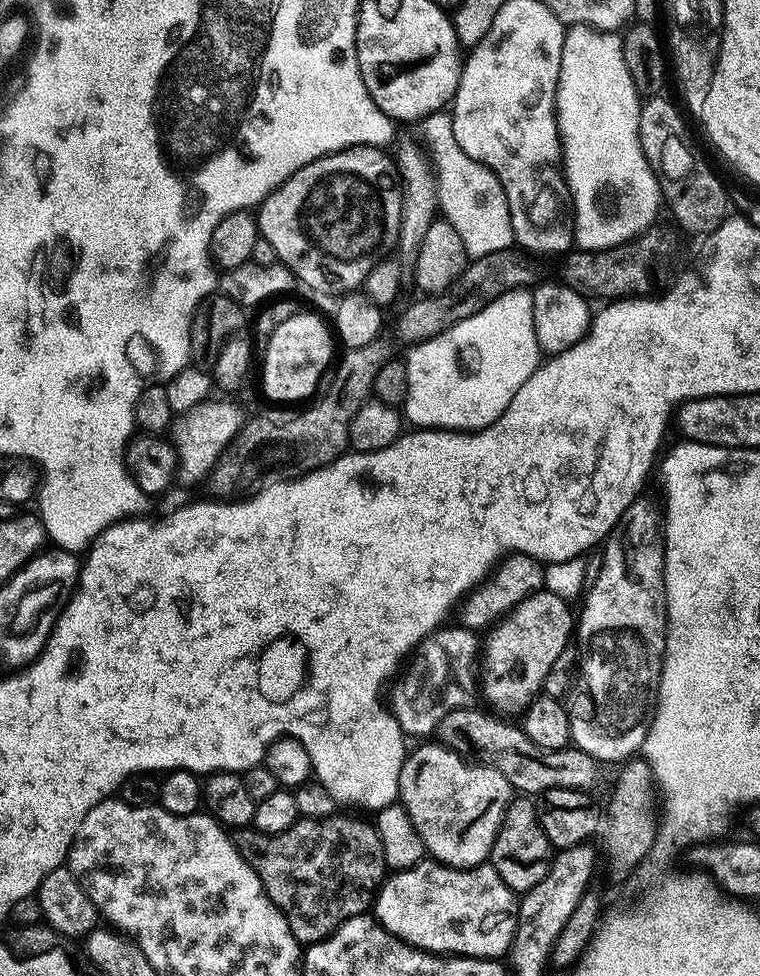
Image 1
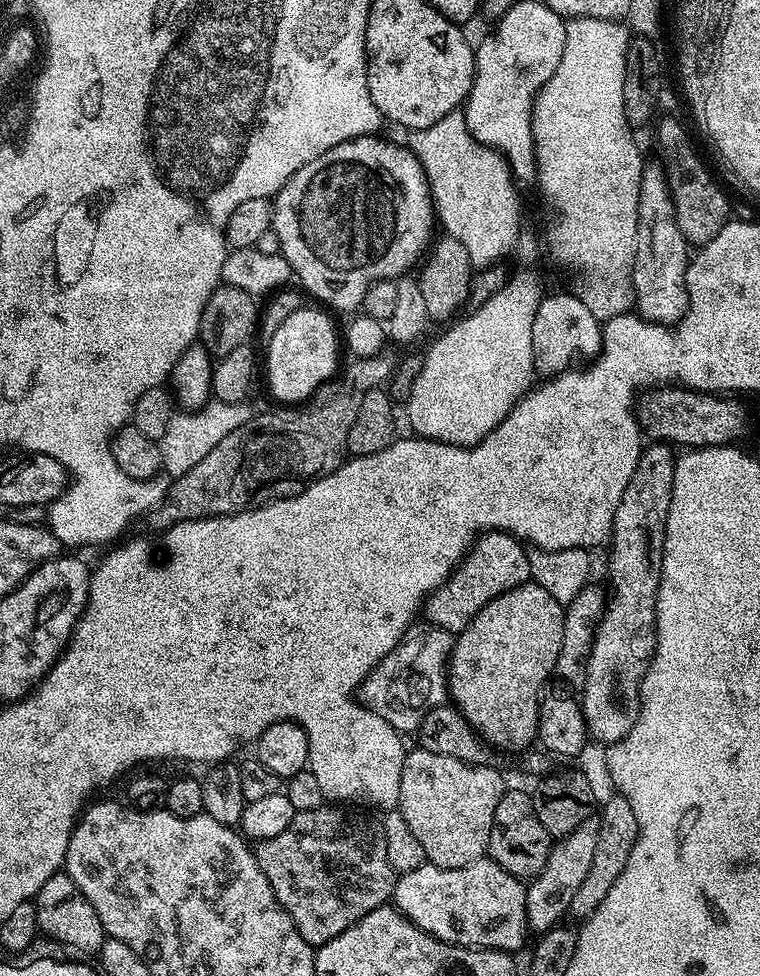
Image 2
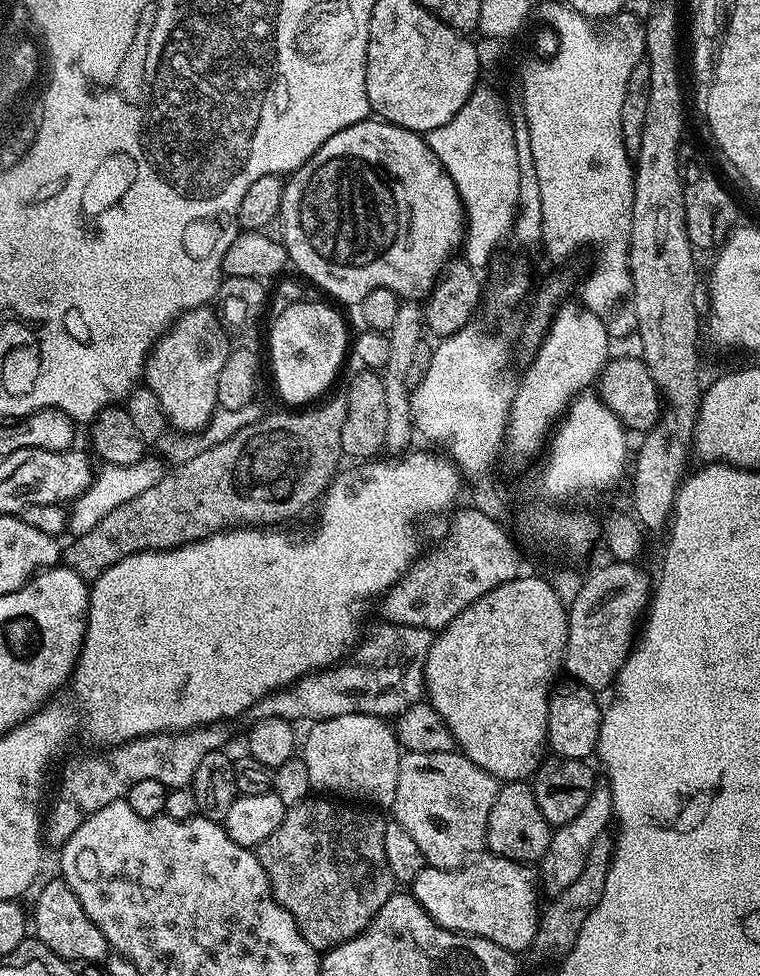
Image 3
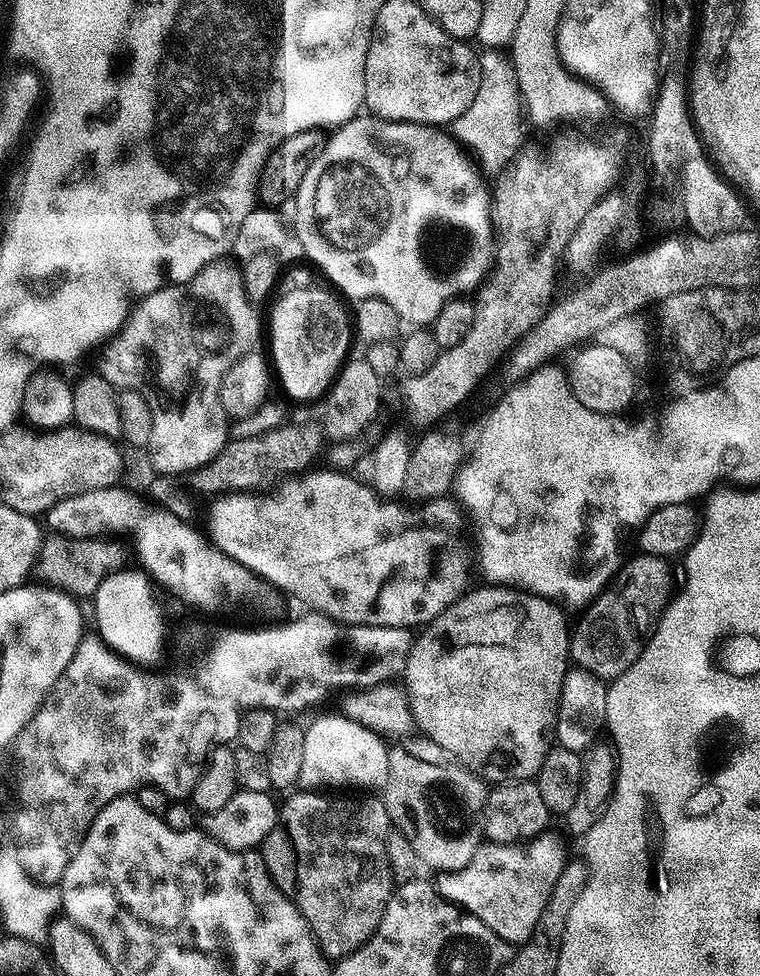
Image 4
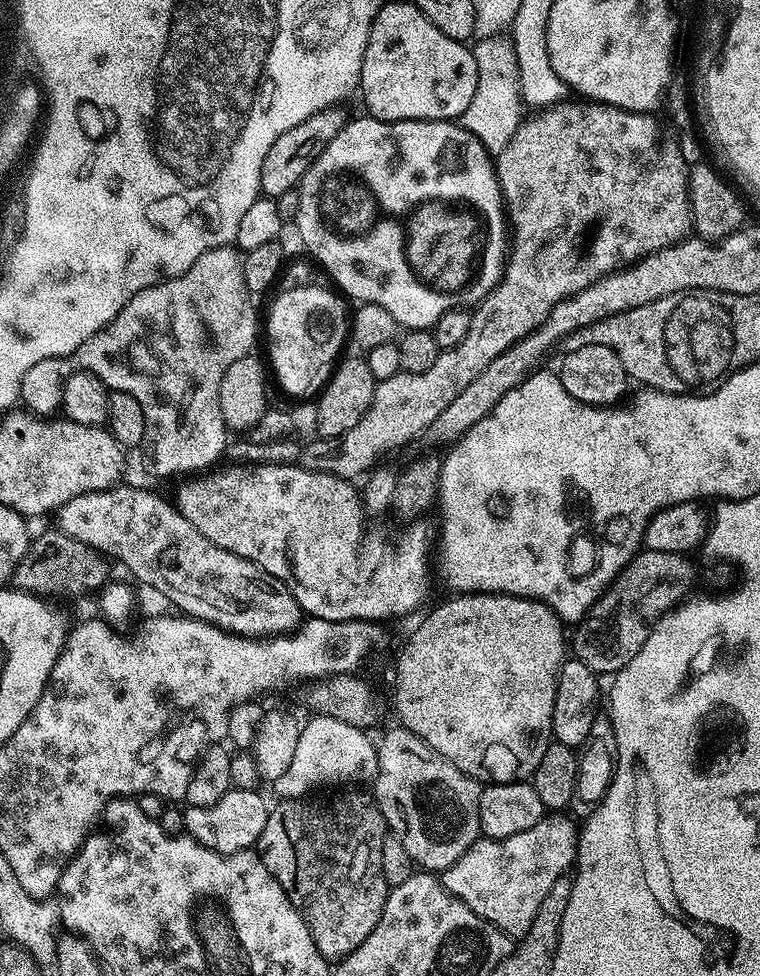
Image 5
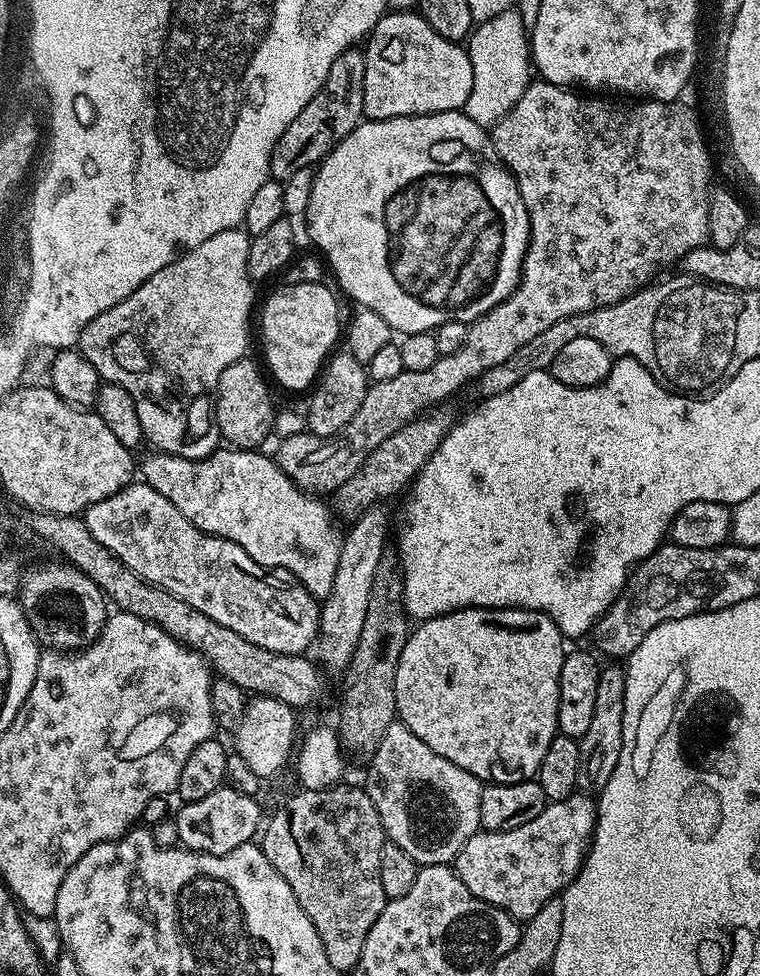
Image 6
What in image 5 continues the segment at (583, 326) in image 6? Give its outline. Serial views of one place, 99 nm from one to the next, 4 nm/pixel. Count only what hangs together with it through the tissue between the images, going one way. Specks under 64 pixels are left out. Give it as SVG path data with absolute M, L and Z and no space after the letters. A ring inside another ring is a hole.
M666 296L654 302L646 302L644 306L634 306L625 312L618 312L613 316L606 316L601 320L588 324L585 328L577 328L568 333L562 340L563 347L569 352L578 350L582 346L597 344L606 346L618 354L624 371L640 386L647 386L657 392L672 392L672 372L670 366L664 364L662 354L662 322L672 308L672 299Z

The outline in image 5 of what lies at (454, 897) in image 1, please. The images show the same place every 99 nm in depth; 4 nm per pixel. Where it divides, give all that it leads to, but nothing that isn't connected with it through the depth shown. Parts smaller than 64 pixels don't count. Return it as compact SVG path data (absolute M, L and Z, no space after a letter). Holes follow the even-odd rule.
M548 814L539 820L530 830L522 830L522 834L514 834L505 840L490 840L477 838L472 845L454 863L442 872L444 889L456 896L474 914L483 920L501 928L507 936L519 938L530 930L534 918L538 914L538 906L546 899L546 894L554 886L554 882L565 879L576 862L576 845L578 843L578 824L567 820L564 814Z

